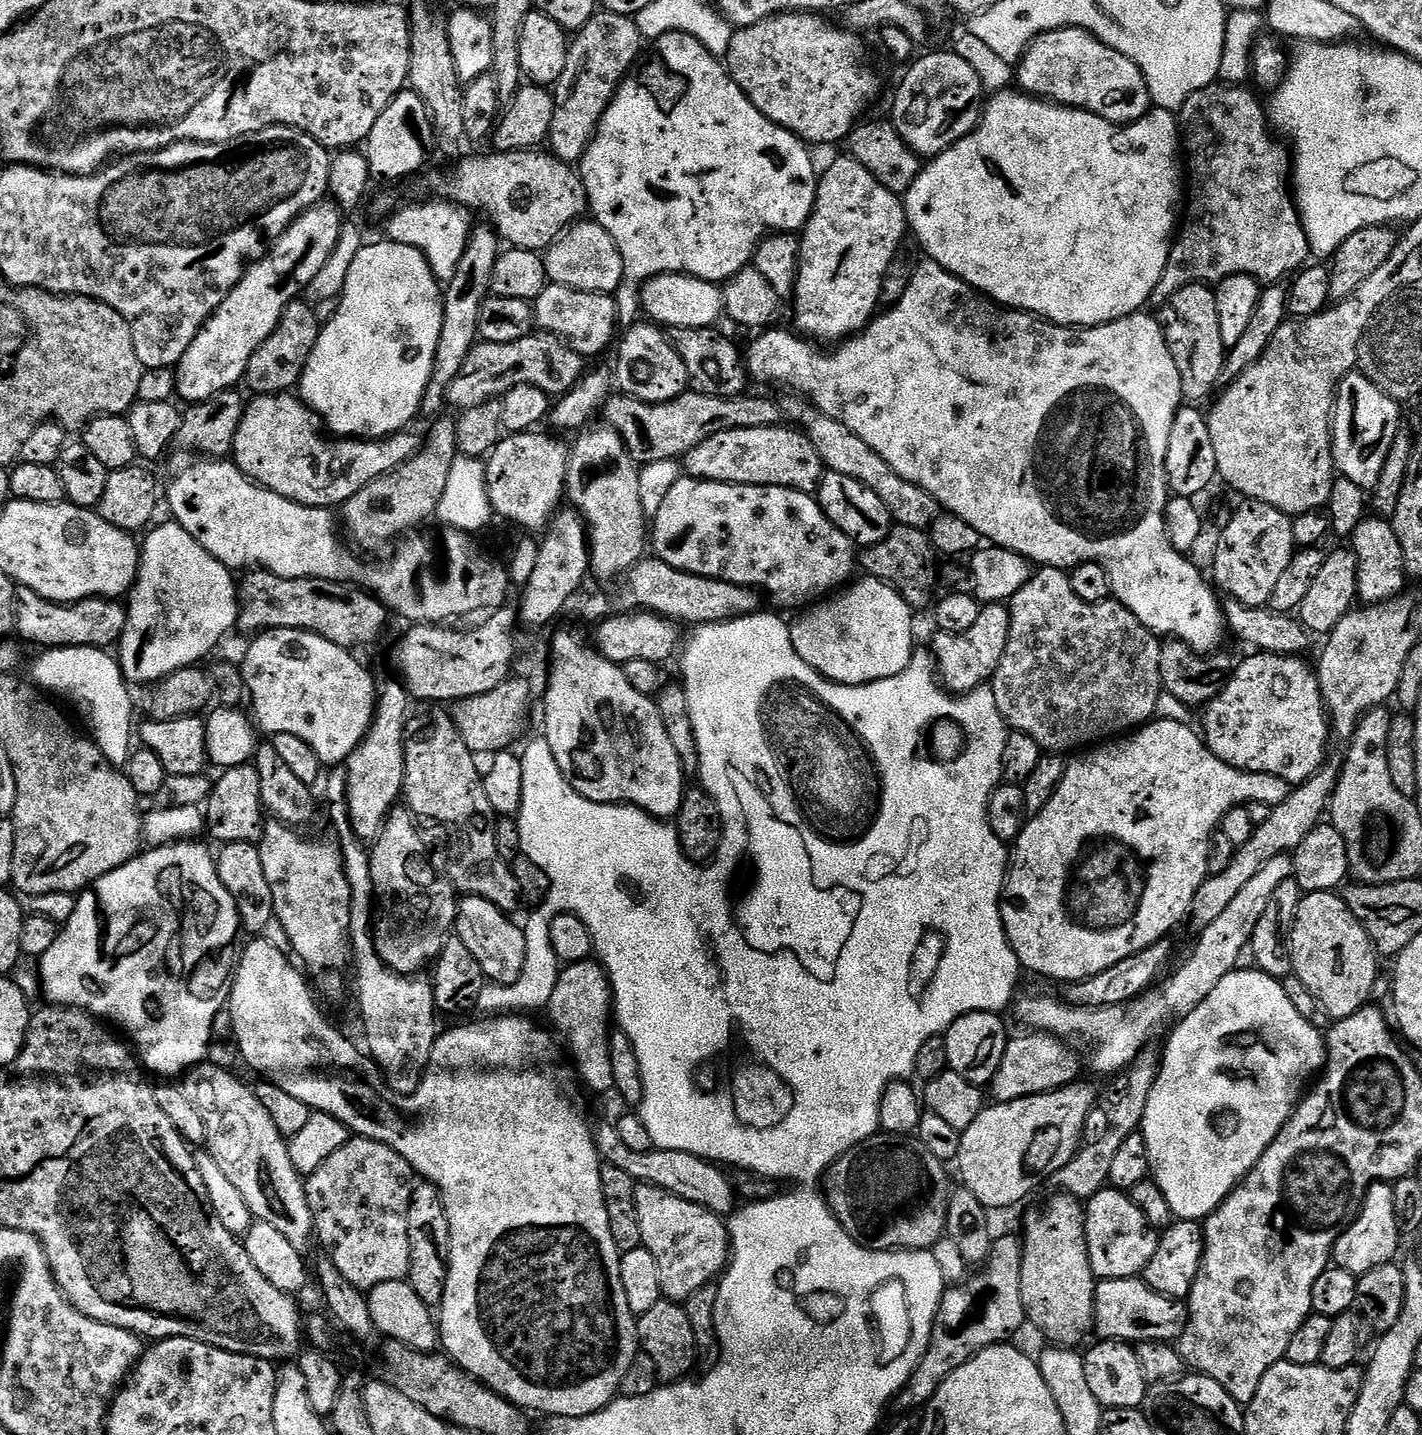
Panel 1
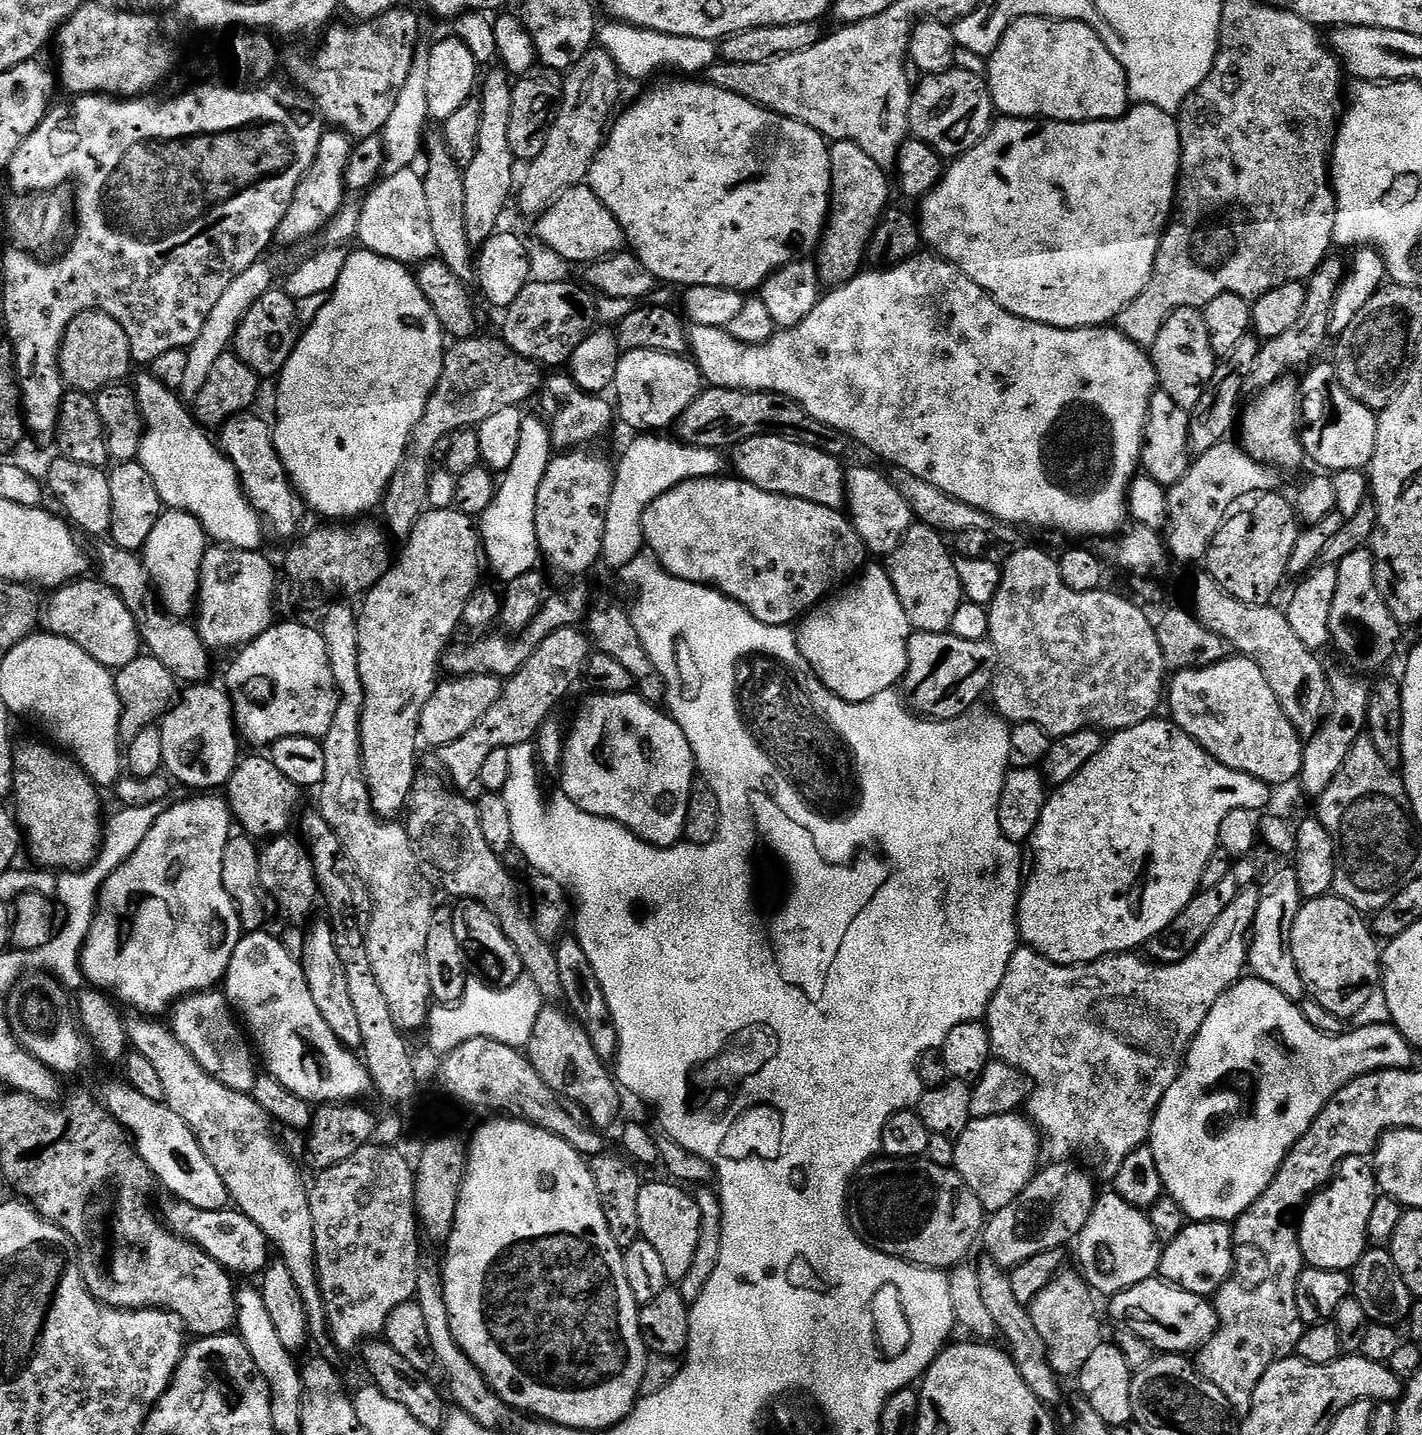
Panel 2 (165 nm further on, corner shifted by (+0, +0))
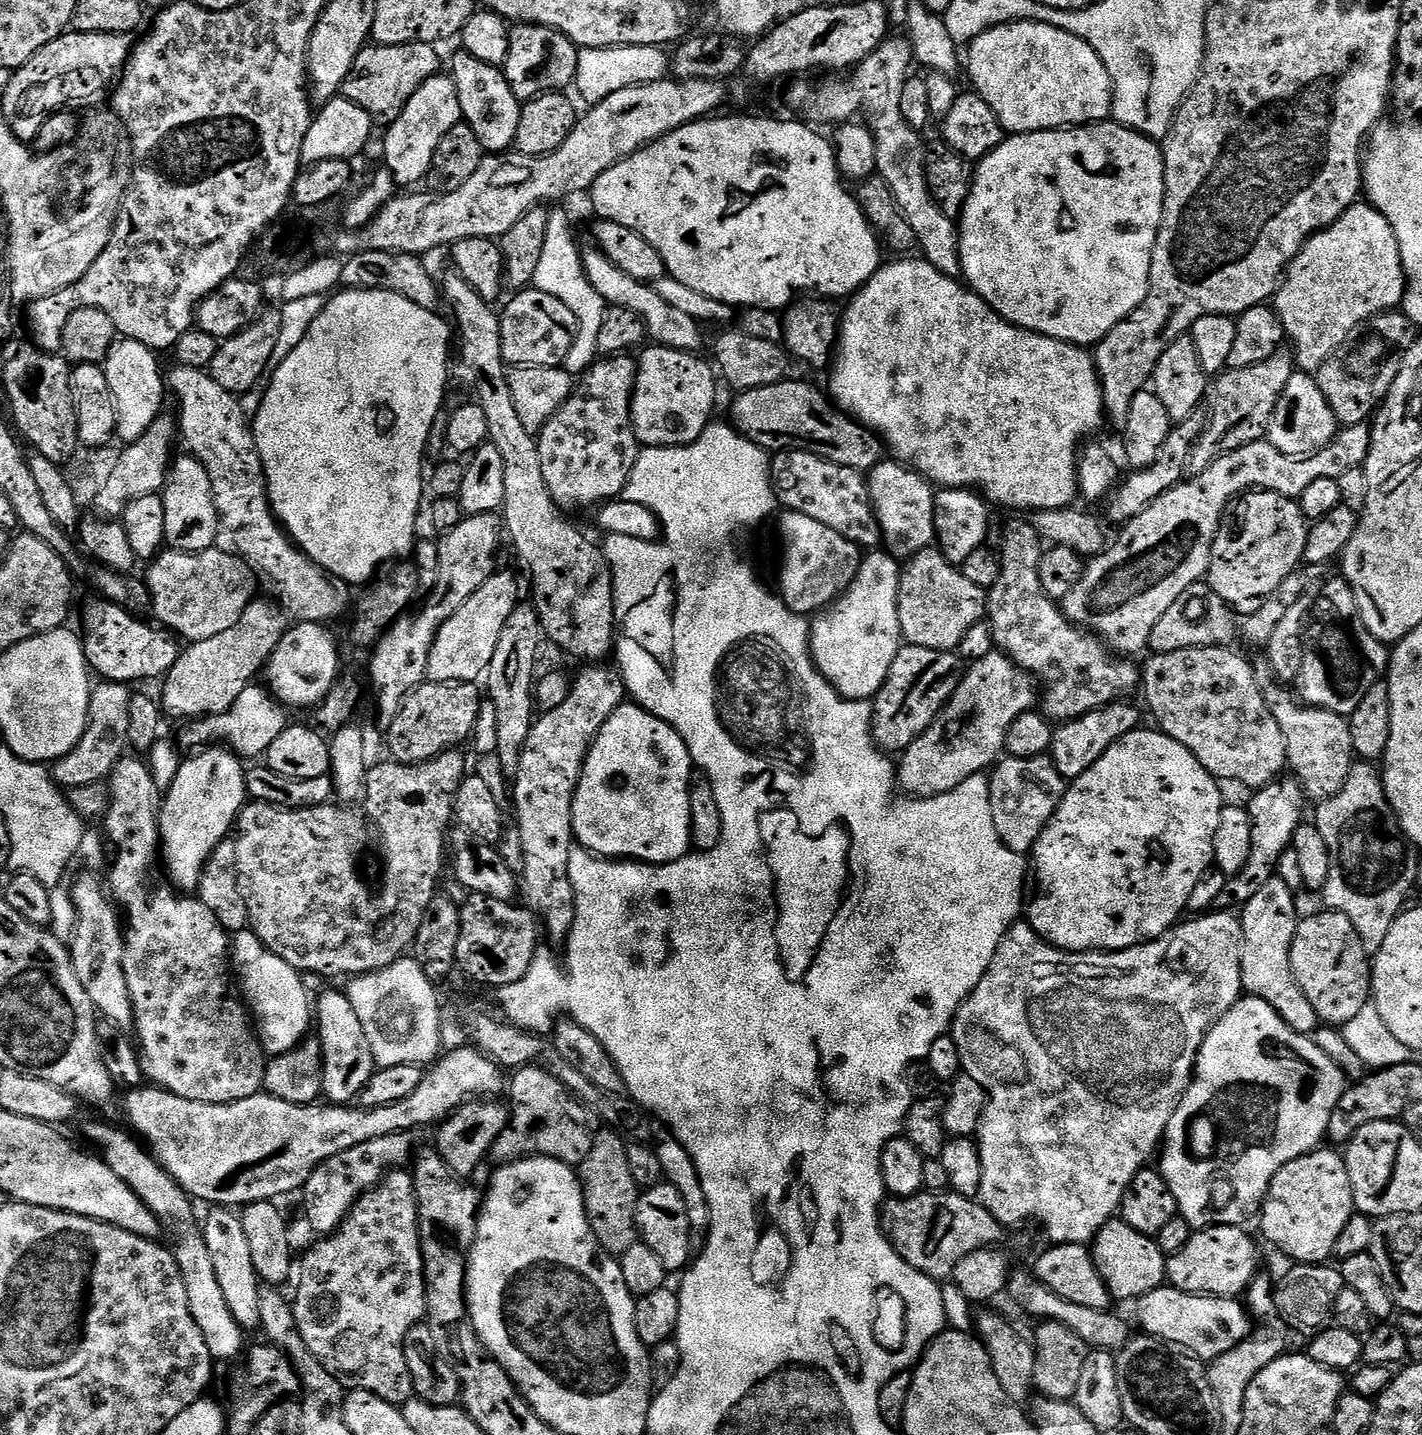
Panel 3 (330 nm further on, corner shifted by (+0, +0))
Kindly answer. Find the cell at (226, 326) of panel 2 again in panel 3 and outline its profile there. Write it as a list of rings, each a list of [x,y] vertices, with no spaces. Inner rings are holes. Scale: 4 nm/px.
[[[157,418],[149,426],[142,438],[131,441],[122,448],[120,461],[113,474],[109,477],[106,487],[99,493],[94,502],[95,513],[106,520],[116,520],[123,517],[125,508],[134,498],[157,495],[167,485],[174,458],[172,448],[178,442],[179,425],[172,419]]]

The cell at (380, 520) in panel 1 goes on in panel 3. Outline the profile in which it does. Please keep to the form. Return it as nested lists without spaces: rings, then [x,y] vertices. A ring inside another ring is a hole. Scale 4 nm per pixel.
[[[275,603],[272,604],[249,604],[242,618],[238,618],[230,630],[214,634],[214,638],[189,643],[181,651],[178,662],[174,662],[162,680],[162,708],[169,717],[185,716],[185,721],[191,722],[197,718],[232,711],[238,694],[242,694],[242,690],[246,690],[259,677],[256,675],[260,671],[265,671],[268,661],[276,652],[278,642],[284,637],[285,613]]]

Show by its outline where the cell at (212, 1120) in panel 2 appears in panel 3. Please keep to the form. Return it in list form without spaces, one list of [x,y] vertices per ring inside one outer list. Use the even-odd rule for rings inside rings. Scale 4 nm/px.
[[[92,870],[82,872],[81,876],[70,884],[76,925],[72,931],[68,953],[74,966],[74,974],[78,974],[78,982],[82,982],[82,990],[86,990],[86,995],[97,1013],[103,1019],[105,1016],[112,1023],[109,1025],[113,1029],[128,1030],[136,1023],[136,1012],[132,1008],[130,986],[126,986],[122,920],[118,915],[117,905],[110,899],[105,885],[101,879],[99,882],[96,878],[97,873]]]

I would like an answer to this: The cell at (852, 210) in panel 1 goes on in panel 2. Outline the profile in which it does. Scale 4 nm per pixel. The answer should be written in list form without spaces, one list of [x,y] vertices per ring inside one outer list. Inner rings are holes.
[[[835,141],[832,153],[832,194],[824,235],[818,245],[818,267],[825,285],[841,286],[859,276],[866,264],[872,235],[884,219],[888,204],[888,176],[885,169],[866,150],[854,142]]]

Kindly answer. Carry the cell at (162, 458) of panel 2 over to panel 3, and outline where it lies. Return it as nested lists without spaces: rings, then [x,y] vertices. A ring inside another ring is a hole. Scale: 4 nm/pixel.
[[[120,338],[102,362],[102,380],[112,405],[116,407],[116,436],[124,442],[142,438],[145,430],[161,415],[166,380],[162,372],[160,376],[160,364],[156,360],[159,360],[157,353],[152,349],[142,346],[140,342]]]

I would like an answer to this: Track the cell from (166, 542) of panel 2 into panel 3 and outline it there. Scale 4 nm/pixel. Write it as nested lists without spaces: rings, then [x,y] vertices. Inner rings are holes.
[[[191,454],[177,455],[171,462],[170,479],[162,495],[166,506],[166,518],[170,525],[170,544],[177,552],[204,552],[217,543],[216,535],[221,535],[220,515],[214,502],[212,483],[203,466]]]

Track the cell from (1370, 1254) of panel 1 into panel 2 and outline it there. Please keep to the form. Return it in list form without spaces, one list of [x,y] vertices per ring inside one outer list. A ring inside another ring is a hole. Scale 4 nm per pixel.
[[[1351,1156],[1340,1161],[1340,1166],[1328,1187],[1320,1189],[1304,1205],[1299,1217],[1300,1249],[1305,1265],[1318,1270],[1339,1272],[1348,1272],[1355,1268],[1370,1244],[1370,1210],[1374,1210],[1377,1199],[1375,1167],[1362,1156]]]

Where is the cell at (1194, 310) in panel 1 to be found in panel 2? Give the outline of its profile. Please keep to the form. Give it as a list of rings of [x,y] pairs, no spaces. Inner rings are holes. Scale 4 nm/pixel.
[[[1183,308],[1170,314],[1166,326],[1162,326],[1158,338],[1151,345],[1150,355],[1152,365],[1156,368],[1159,391],[1170,394],[1178,406],[1195,409],[1203,401],[1218,367],[1203,311],[1199,308]]]

